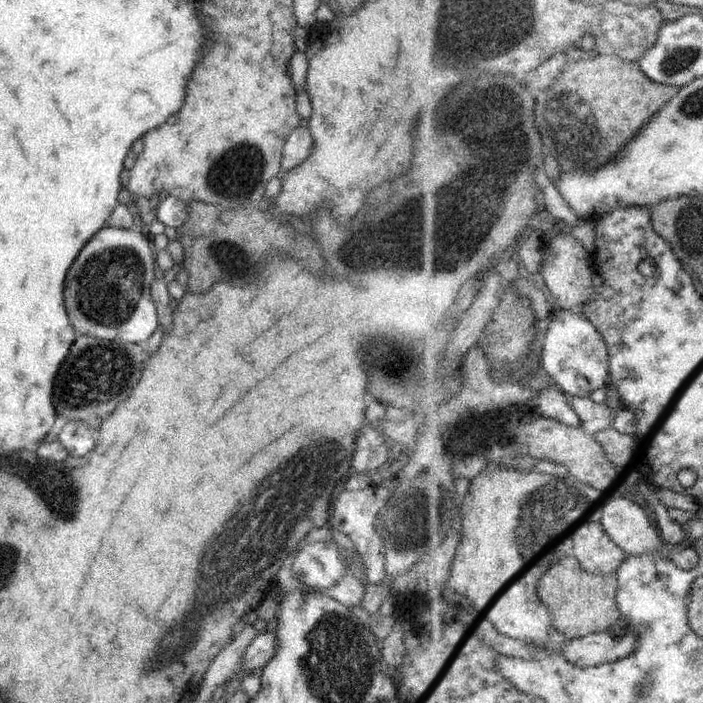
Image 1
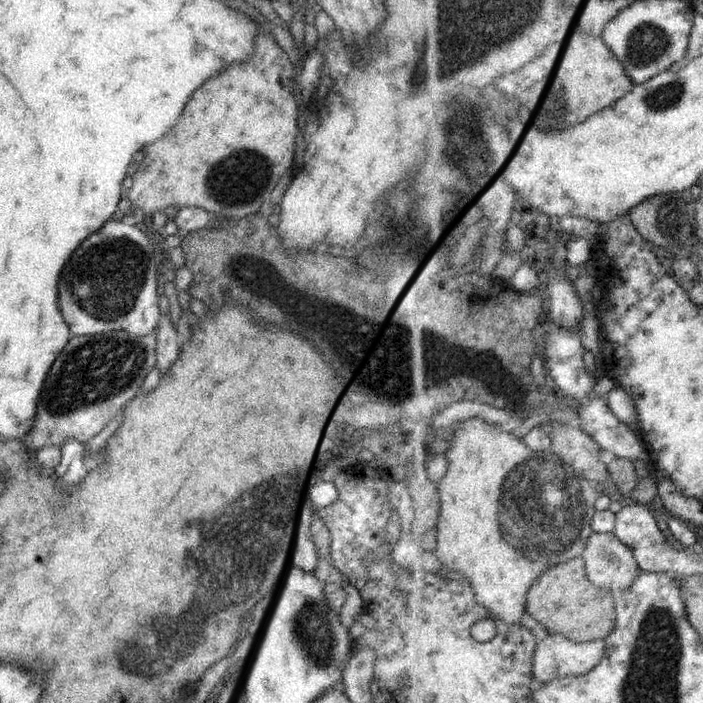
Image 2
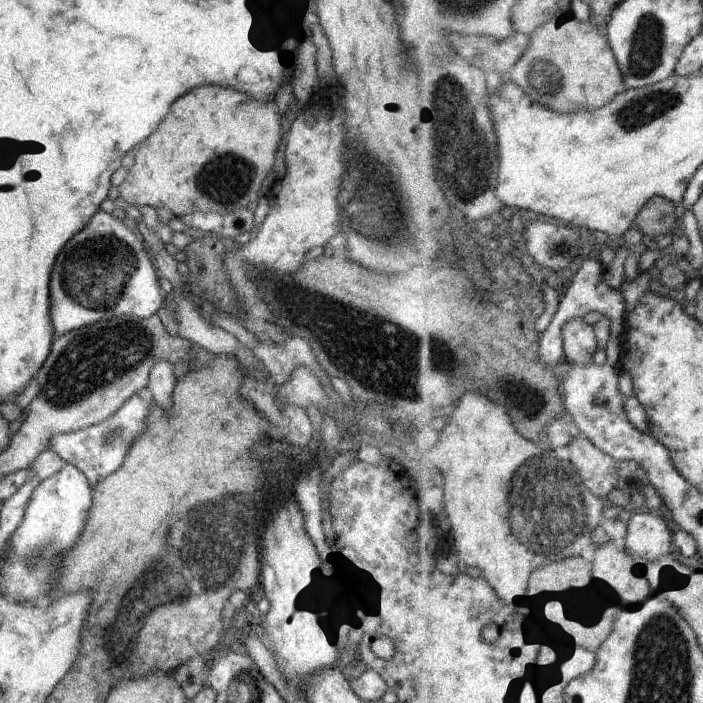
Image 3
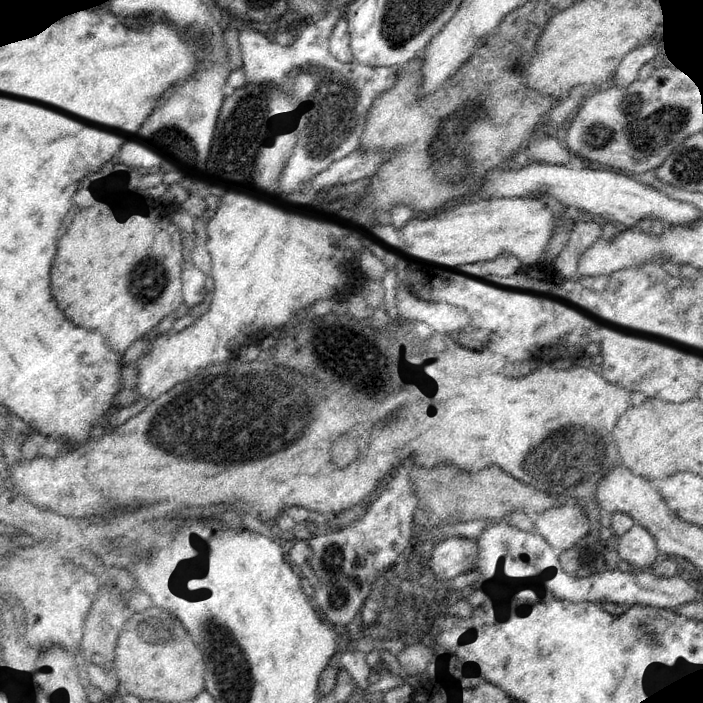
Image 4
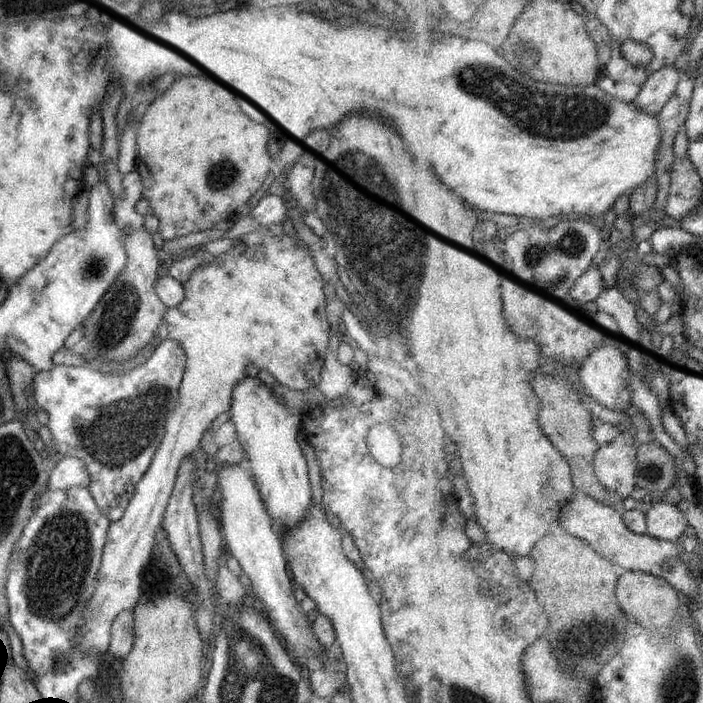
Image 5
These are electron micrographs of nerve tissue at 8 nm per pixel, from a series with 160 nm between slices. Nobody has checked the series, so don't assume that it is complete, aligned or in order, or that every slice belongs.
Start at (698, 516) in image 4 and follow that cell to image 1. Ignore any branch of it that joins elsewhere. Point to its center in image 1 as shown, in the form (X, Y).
(595, 552)

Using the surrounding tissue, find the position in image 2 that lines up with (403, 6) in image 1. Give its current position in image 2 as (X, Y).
(406, 7)

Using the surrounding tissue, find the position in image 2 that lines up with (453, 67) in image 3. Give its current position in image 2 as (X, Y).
(460, 71)

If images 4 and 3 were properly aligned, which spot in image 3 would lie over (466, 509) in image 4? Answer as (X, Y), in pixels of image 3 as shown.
(548, 390)

